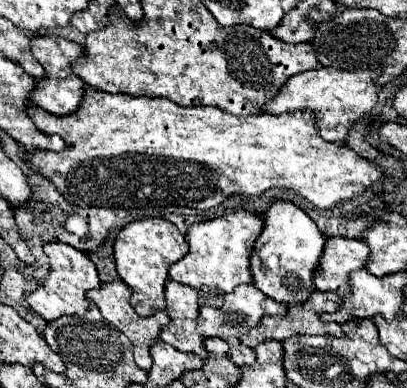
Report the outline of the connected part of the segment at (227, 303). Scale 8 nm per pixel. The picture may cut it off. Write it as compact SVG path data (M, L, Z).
M239 285L231 293L217 293L215 289L199 291L199 317L197 317L197 333L203 337L219 337L229 345L229 359L233 359L239 367L251 365L255 353L251 347L241 343L241 335L255 329L263 315L279 315L285 313L285 305L265 297L255 285Z

